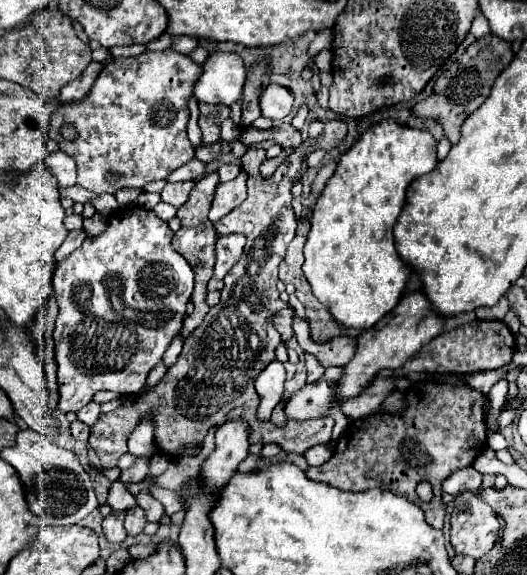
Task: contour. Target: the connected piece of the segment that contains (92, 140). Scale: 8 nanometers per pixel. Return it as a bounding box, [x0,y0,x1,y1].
[48,49,202,193]

